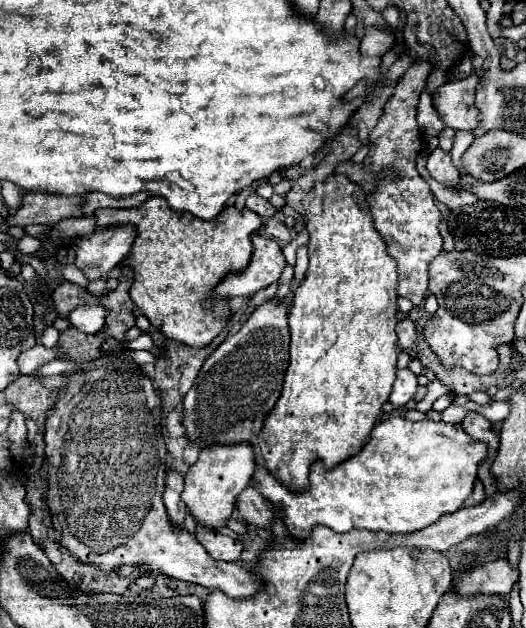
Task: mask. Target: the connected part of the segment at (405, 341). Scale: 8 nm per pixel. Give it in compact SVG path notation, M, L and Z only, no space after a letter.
M400 319L396 325L396 333L398 333L398 343L402 349L410 349L416 341L416 327L412 319Z

